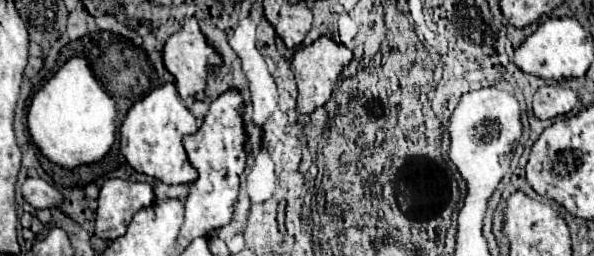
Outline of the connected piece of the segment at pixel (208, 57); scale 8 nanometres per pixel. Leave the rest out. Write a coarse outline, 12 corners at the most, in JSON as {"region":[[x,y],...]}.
{"region":[[196,18],[164,46],[164,64],[182,98],[204,100],[222,56]]}

